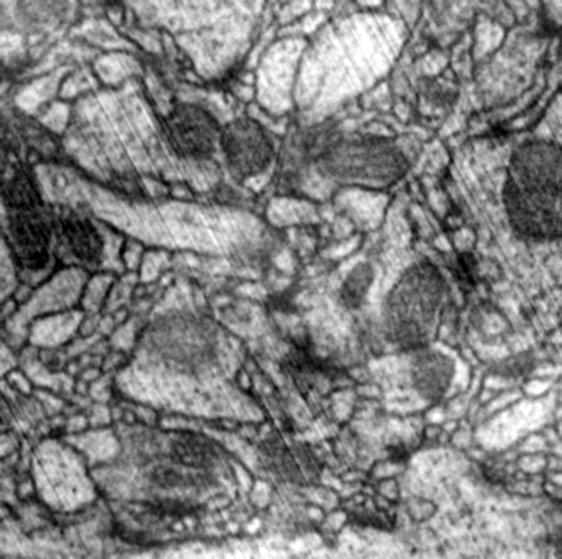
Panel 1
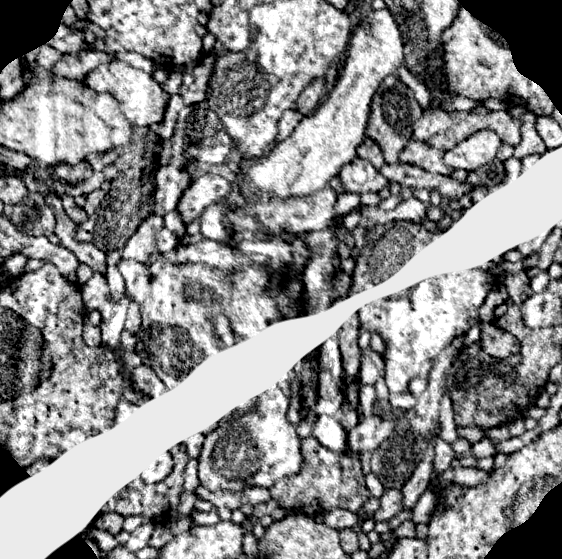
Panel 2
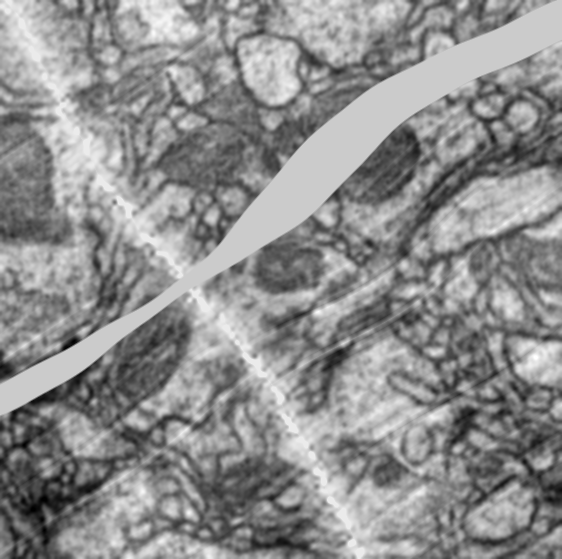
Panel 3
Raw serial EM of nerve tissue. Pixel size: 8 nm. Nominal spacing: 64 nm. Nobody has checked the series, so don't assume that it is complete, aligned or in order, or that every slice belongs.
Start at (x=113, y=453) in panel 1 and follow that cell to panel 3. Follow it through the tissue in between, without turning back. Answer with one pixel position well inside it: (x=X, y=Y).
(x=489, y=470)

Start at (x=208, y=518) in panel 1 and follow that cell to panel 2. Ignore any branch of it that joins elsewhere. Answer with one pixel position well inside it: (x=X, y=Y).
(x=486, y=448)

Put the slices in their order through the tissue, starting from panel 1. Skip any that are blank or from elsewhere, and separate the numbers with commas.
1, 2, 3

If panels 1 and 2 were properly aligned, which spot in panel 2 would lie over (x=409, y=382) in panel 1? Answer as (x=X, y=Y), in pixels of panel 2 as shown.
(x=256, y=455)

